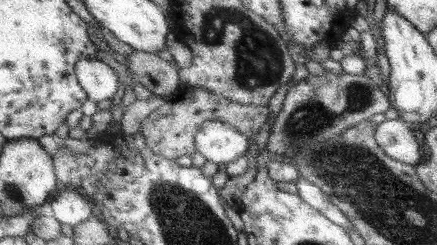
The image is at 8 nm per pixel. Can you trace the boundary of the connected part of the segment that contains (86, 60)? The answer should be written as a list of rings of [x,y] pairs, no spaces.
[[[82,55],[82,60],[78,61],[77,75],[89,99],[96,104],[102,100],[112,100],[118,94],[118,73],[95,56]]]

